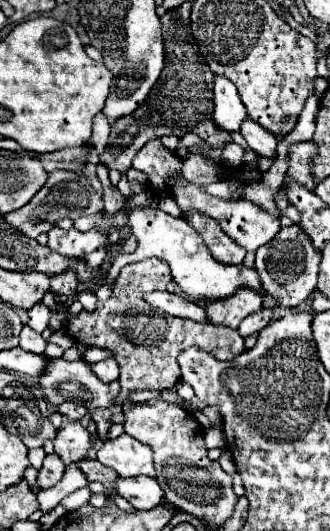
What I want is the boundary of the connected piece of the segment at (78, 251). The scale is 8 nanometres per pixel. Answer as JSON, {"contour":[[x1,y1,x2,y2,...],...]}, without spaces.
{"contour":[[54,226,48,232,48,246,50,250,62,254,62,256,72,256,72,258,84,258,96,248,102,248,108,244,108,236,96,228,78,232,78,230,60,230]]}

